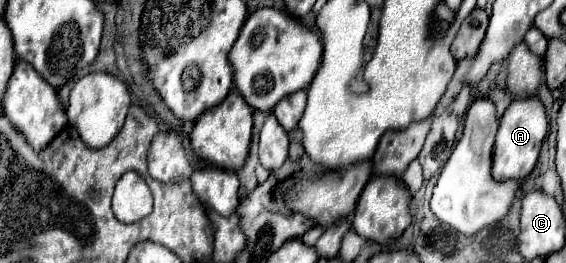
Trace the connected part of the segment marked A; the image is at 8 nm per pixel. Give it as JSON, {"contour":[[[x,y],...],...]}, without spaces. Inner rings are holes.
{"contour":[[[519,98],[511,102],[511,106],[505,110],[497,140],[495,140],[495,150],[493,150],[493,178],[495,180],[523,180],[527,178],[539,158],[541,142],[547,134],[547,114],[545,106],[537,98]]]}

